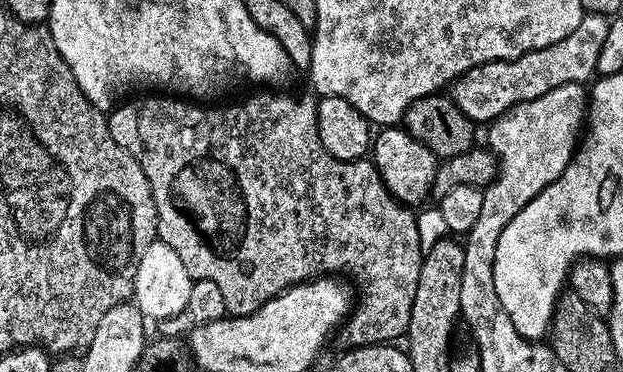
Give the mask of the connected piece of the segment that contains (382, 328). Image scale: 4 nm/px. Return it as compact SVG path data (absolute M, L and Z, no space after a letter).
M251 94L244 102L235 102L224 110L210 110L207 107L210 105L207 104L186 106L183 103L186 101L175 96L135 96L127 100L132 102L124 101L119 104L124 106L116 105L110 111L107 127L113 140L117 140L117 144L121 144L125 152L132 154L137 164L141 164L141 172L145 172L149 180L155 201L158 241L169 244L169 248L173 248L173 252L181 256L181 264L185 264L192 279L213 280L213 284L221 288L221 297L225 300L228 315L251 314L271 298L282 294L289 286L314 280L320 276L335 276L340 273L338 270L355 270L356 280L364 282L364 286L363 295L360 298L358 295L357 305L345 322L345 331L347 330L347 338L351 341L350 345L357 347L394 343L402 339L409 328L409 316L413 312L413 296L417 296L417 276L421 276L421 264L425 253L419 235L416 211L394 198L381 180L374 161L346 162L337 160L329 156L329 152L325 152L325 144L321 144L321 136L317 136L316 99L308 94L303 94L300 98L294 98L291 94Z

